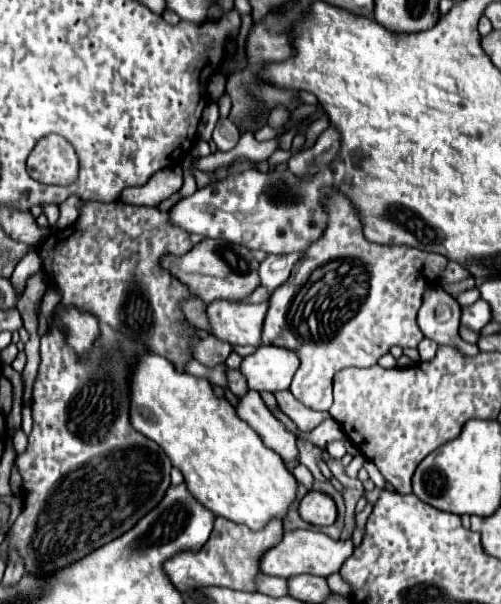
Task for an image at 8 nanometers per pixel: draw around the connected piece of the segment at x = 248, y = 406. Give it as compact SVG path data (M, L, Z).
M248 391L238 399L236 413L240 419L244 419L250 427L258 431L262 441L274 449L284 461L298 459L298 447L296 447L296 435L286 431L282 423L268 411L266 403L262 401L258 391Z

